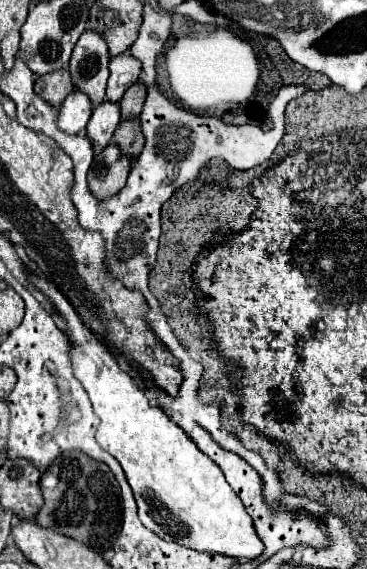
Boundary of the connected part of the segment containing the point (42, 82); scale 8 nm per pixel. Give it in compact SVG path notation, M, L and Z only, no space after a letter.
M62 69L62 71L52 71L50 75L38 77L34 83L34 91L40 97L44 97L48 103L54 103L54 107L58 107L66 99L66 95L74 91L70 71Z

